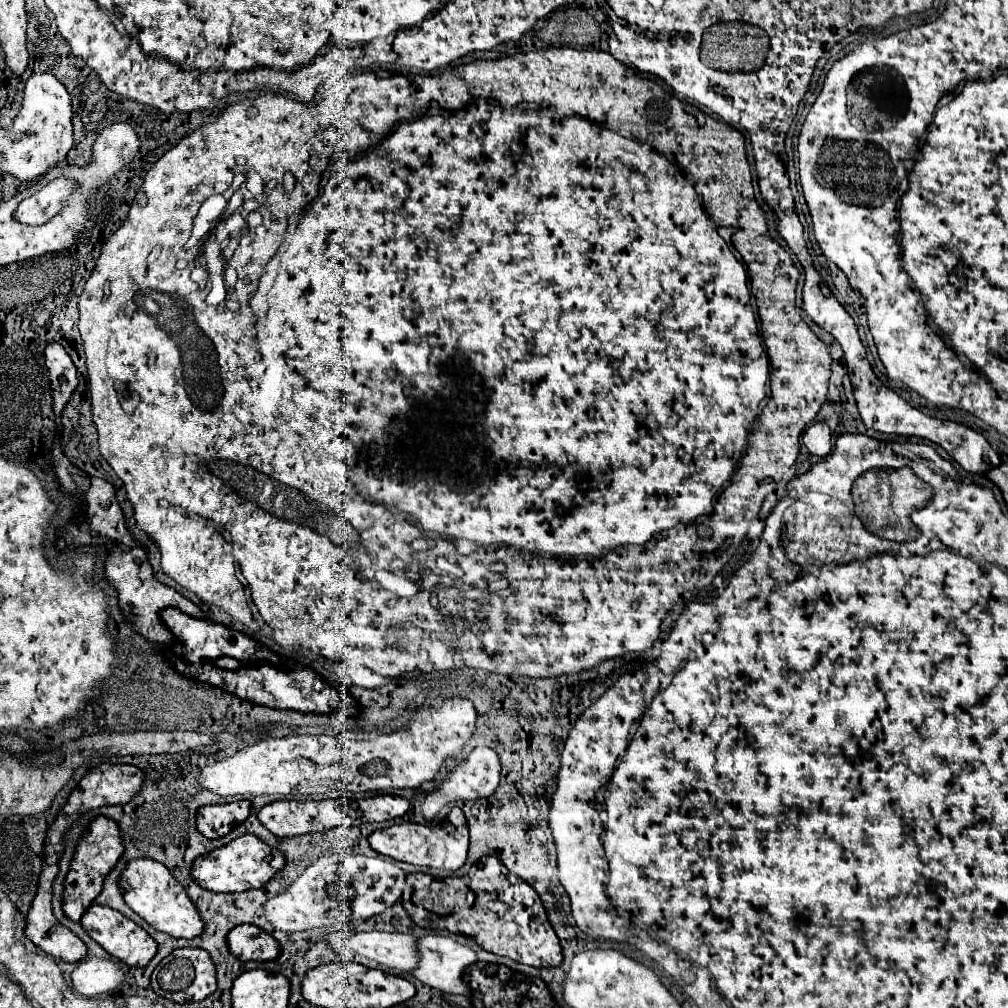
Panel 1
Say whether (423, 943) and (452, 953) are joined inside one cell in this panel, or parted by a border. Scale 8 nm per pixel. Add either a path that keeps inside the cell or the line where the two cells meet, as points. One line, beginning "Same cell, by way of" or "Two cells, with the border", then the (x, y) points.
Same cell, by way of (441, 943)

